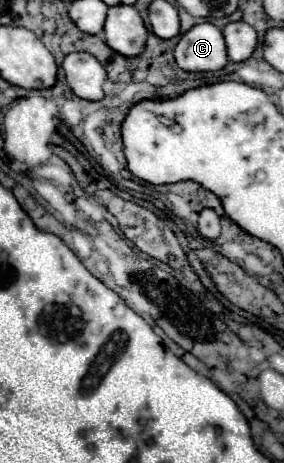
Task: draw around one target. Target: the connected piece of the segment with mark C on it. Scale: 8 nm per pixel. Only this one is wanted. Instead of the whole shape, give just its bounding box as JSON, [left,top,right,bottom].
[174,22,228,72]

